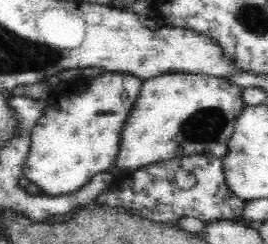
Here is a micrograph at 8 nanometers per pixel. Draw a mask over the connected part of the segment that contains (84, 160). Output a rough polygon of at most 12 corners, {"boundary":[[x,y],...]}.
{"boundary":[[137,75],[83,76],[29,132],[21,175],[45,197],[113,170]]}

